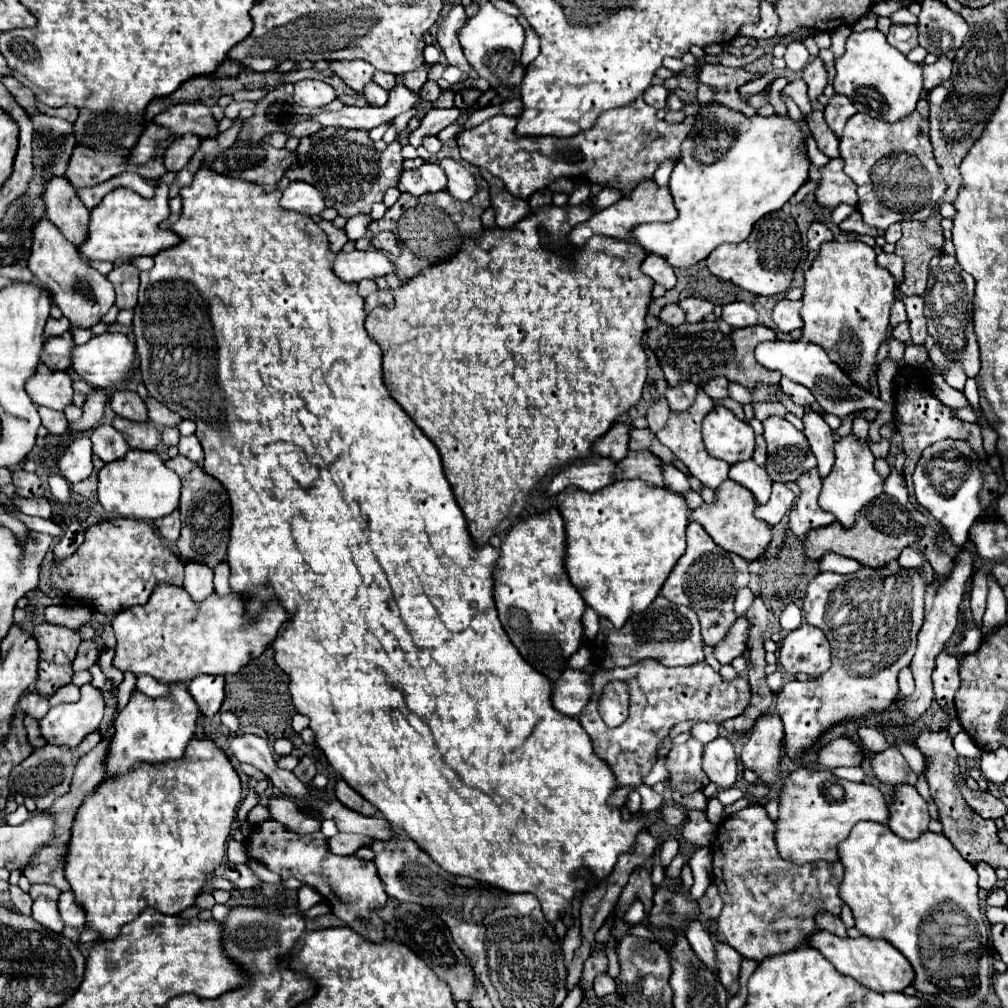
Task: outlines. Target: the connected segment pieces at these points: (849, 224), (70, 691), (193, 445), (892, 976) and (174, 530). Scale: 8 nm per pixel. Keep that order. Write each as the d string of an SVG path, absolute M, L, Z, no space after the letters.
M853 211L851 217L847 217L843 223L839 223L839 229L841 229L841 231L855 231L855 233L859 233L859 235L877 237L877 229L869 227L869 225L861 219L861 213L859 213L859 211Z
M69 683L69 685L65 685L61 691L57 691L57 695L53 695L53 697L49 699L49 705L53 707L53 705L59 705L59 703L77 701L77 699L79 699L79 687L73 685L73 683Z
M195 435L181 437L177 449L179 449L179 455L189 457L193 463L201 463L203 461L203 449L201 449L201 445L199 445L199 441L197 441Z
M819 931L809 937L807 945L817 949L829 963L833 963L833 967L841 975L853 977L859 985L863 985L869 991L877 991L877 993L903 991L913 981L911 963L907 963L907 959L893 945L883 943L883 939L869 939L863 935L857 939L851 939L851 937L837 939L835 935L829 935L827 931Z
M173 511L173 513L169 513L167 517L155 519L153 523L155 523L155 527L157 527L159 533L161 533L161 537L163 537L167 543L175 543L175 541L179 539L179 529L181 529L179 511Z

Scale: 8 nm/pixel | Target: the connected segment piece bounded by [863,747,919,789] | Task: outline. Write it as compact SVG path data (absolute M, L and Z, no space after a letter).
M889 747L887 751L883 753L875 753L875 755L867 755L863 751L865 759L869 759L877 779L885 785L889 785L891 789L897 789L901 785L917 785L917 779L919 775L907 765L907 761L903 759L903 755L895 749L895 747Z

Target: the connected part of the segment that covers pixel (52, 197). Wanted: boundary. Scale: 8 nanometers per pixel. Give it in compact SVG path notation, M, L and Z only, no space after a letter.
M49 177L45 191L41 195L47 211L47 219L59 227L59 231L79 247L85 239L85 229L89 223L89 209L79 201L75 187L67 177Z

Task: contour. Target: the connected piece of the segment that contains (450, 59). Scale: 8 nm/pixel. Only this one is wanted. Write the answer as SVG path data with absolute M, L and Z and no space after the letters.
M455 5L439 25L437 43L439 43L447 63L459 67L463 73L469 75L471 71L469 71L469 65L465 63L465 57L463 57L463 51L461 51L461 45L459 45L459 39L457 39L457 35L461 31L461 27L465 25L465 21L467 21L467 15L465 15L463 5Z

